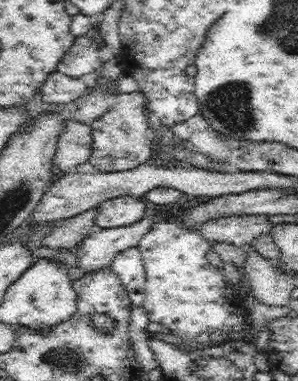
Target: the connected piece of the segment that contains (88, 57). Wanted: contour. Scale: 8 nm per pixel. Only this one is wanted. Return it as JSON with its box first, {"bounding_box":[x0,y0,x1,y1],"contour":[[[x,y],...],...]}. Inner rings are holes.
{"bounding_box":[57,36,104,78],"contour":[[[86,36],[75,37],[71,48],[61,57],[57,71],[78,78],[97,71],[104,63],[101,60],[102,42]]]}

